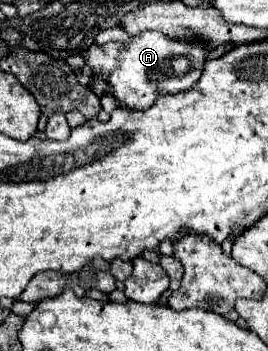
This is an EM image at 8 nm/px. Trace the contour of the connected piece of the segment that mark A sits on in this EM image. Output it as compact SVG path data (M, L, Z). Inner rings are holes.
M142 32L122 46L120 42L92 44L84 56L92 72L110 84L110 94L120 100L122 108L146 110L162 94L190 90L200 80L208 52L210 48L202 40L176 40L160 32Z

